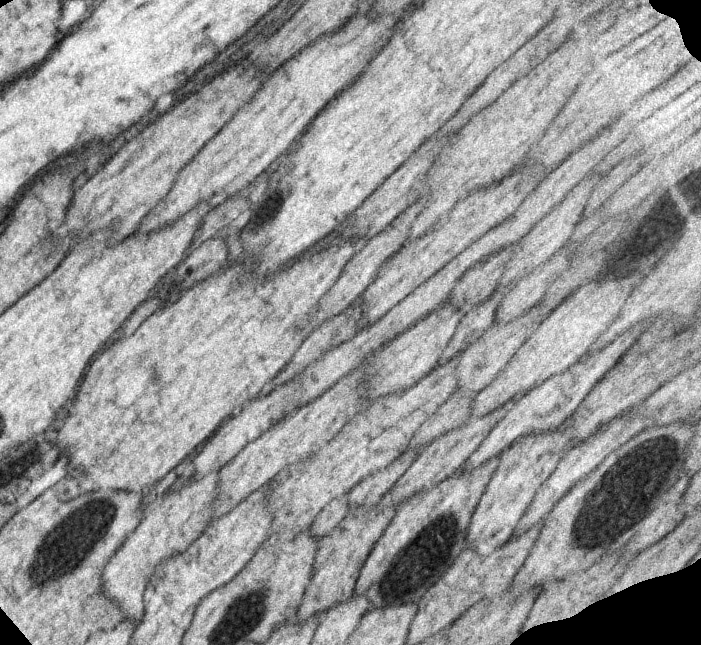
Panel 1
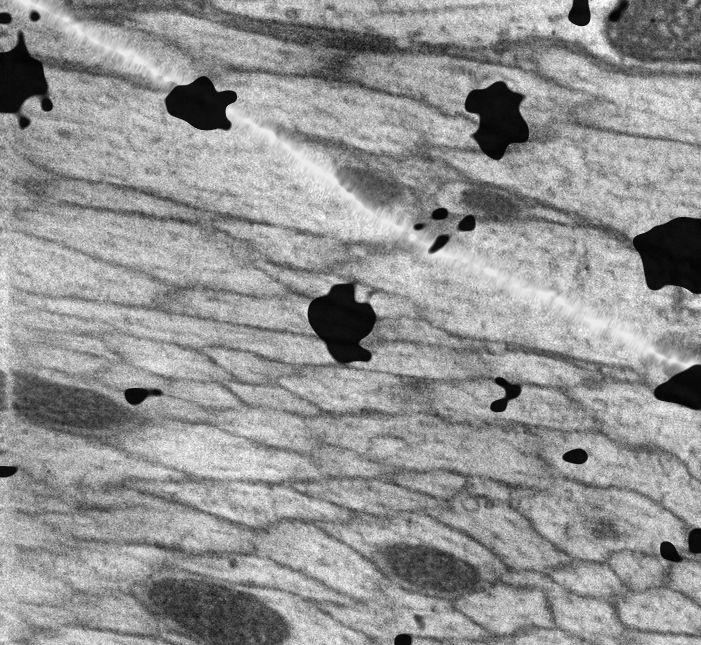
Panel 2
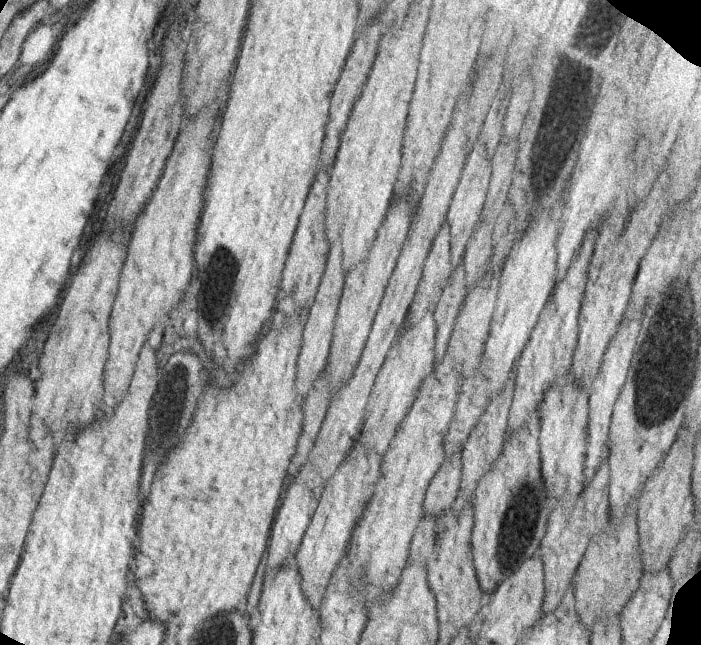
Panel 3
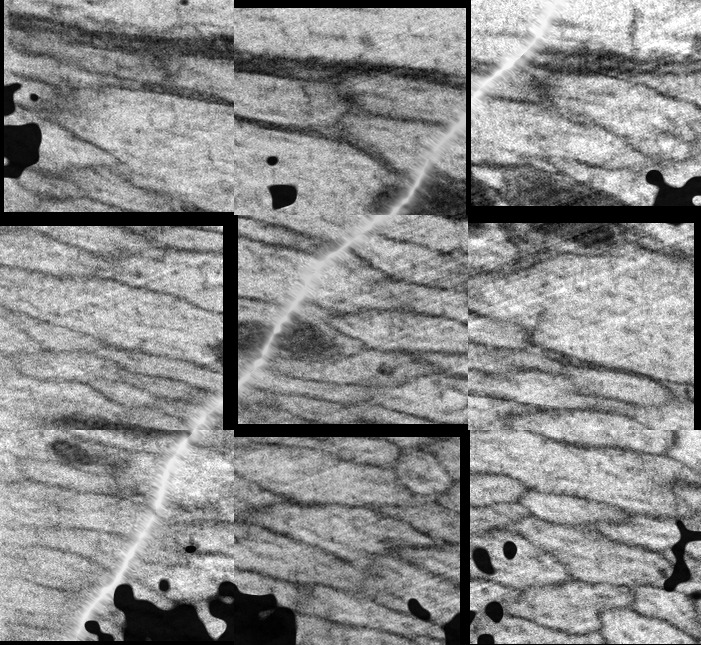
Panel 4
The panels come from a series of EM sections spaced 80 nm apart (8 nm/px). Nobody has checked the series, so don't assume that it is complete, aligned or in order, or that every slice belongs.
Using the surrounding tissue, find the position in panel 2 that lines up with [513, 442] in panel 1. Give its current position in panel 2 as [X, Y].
[275, 511]

